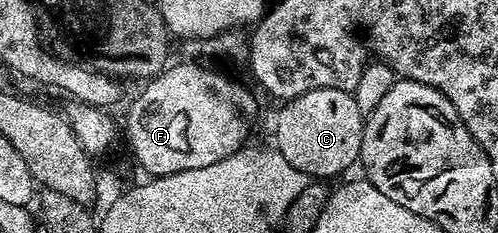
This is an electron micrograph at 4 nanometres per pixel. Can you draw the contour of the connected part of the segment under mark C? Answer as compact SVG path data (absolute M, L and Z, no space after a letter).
M316 89L284 102L277 113L275 148L292 167L310 179L337 177L344 169L358 164L365 117L359 111L352 92L343 89Z

